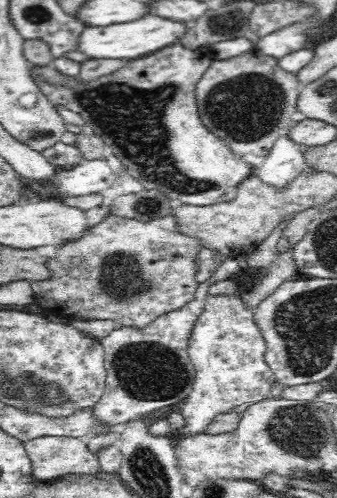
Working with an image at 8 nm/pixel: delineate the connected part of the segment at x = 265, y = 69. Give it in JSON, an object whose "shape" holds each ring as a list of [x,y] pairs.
{"shape":[[[254,56],[234,57],[226,61],[214,60],[205,73],[202,80],[198,81],[195,92],[204,126],[218,138],[225,140],[234,155],[268,156],[275,140],[286,135],[289,128],[295,124],[292,114],[297,110],[297,98],[301,94],[296,74],[282,70],[278,59],[274,60],[272,66],[270,60],[266,62],[266,58],[254,58]]]}

